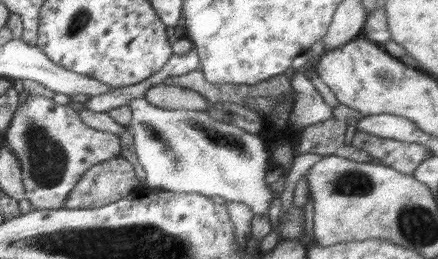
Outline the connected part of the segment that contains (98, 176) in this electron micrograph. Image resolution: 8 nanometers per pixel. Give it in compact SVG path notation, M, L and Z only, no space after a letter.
M121 156L114 157L84 172L62 208L95 209L116 202L139 187L133 166Z

